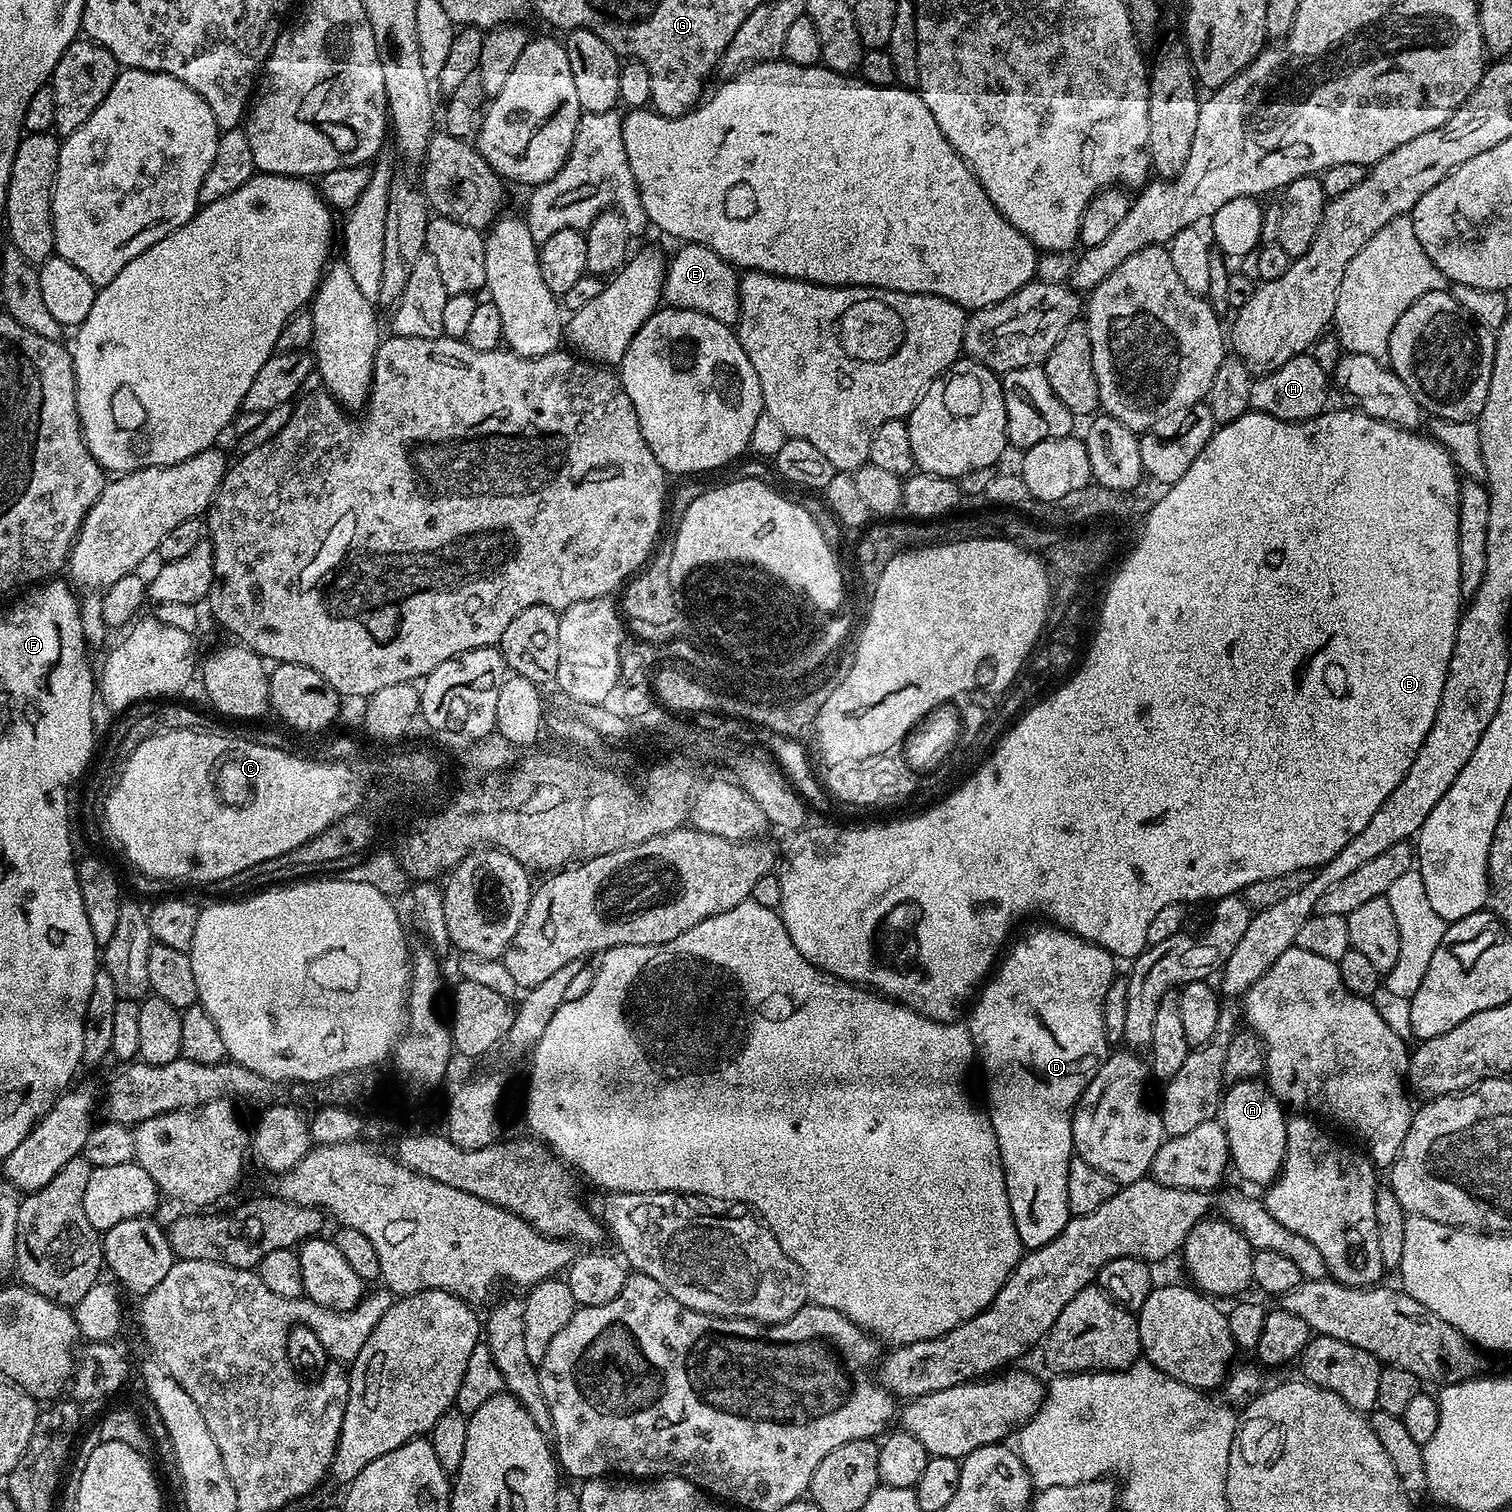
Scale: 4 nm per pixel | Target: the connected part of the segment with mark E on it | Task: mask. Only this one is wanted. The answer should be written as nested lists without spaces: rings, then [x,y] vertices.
[[[688,242],[667,261],[662,300],[669,308],[694,310],[732,326],[740,318],[740,276],[733,265],[705,244]]]

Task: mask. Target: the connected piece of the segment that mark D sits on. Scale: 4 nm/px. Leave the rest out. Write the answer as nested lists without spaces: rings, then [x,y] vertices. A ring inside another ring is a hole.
[[[1047,927],[1011,941],[998,967],[971,1001],[972,1013],[966,1017],[979,1063],[984,1063],[984,1080],[988,1083],[986,1111],[998,1138],[1014,1226],[1028,1250],[1041,1248],[1058,1238],[1069,1222],[1067,1170],[1074,1157],[1072,1109],[1110,1055],[1103,1032],[1103,999],[1114,979],[1114,957],[1094,942],[1064,928]]]

